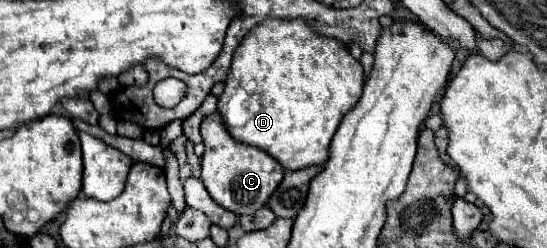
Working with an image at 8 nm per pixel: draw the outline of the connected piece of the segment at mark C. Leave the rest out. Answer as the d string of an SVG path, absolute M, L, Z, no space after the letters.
M219 110L205 116L201 122L201 136L205 144L205 154L203 154L203 172L201 180L211 194L211 198L221 204L227 210L233 210L237 216L243 214L255 214L261 206L267 204L269 196L275 192L279 186L285 168L269 156L265 150L259 150L249 144L237 142L229 132L225 130L225 124L219 116Z

